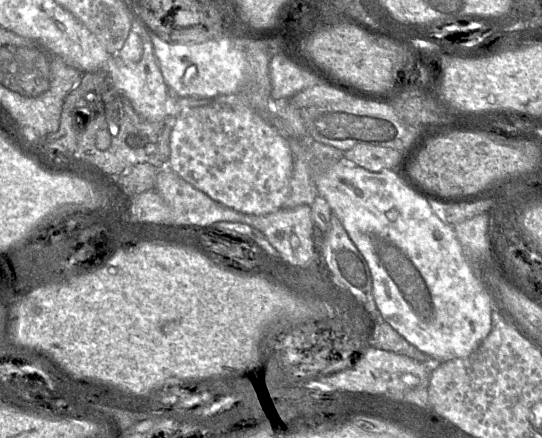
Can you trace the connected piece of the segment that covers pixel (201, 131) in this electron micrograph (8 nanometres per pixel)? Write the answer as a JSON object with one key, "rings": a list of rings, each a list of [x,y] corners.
{"rings":[[[201,106],[181,112],[173,121],[166,167],[224,206],[264,215],[285,203],[293,156],[286,140],[252,110]]]}

